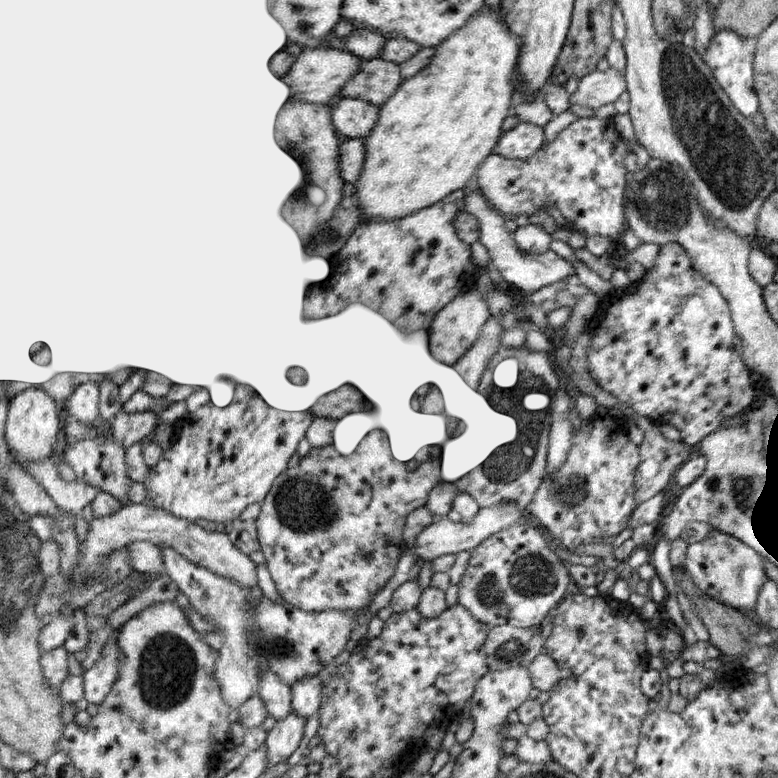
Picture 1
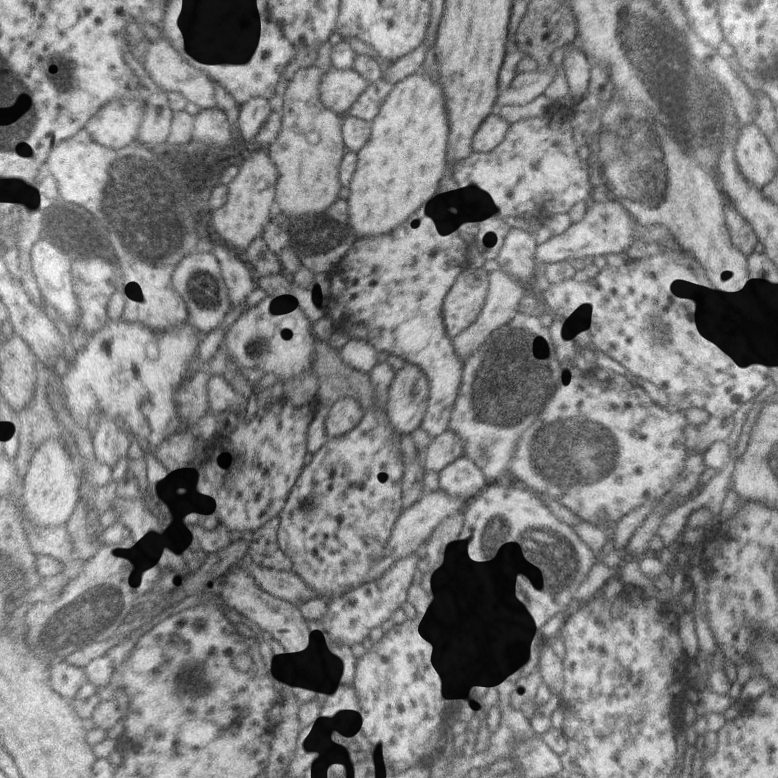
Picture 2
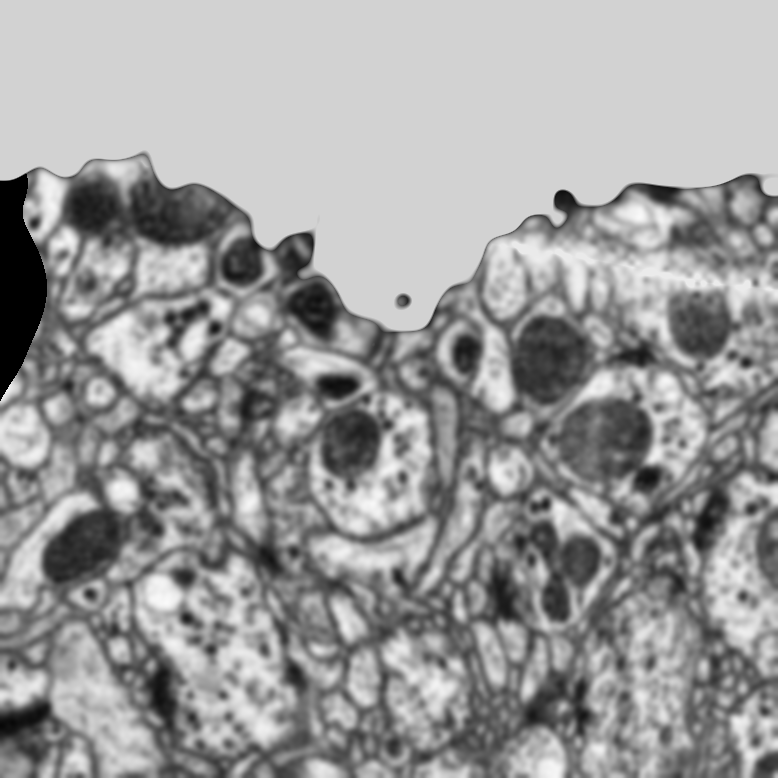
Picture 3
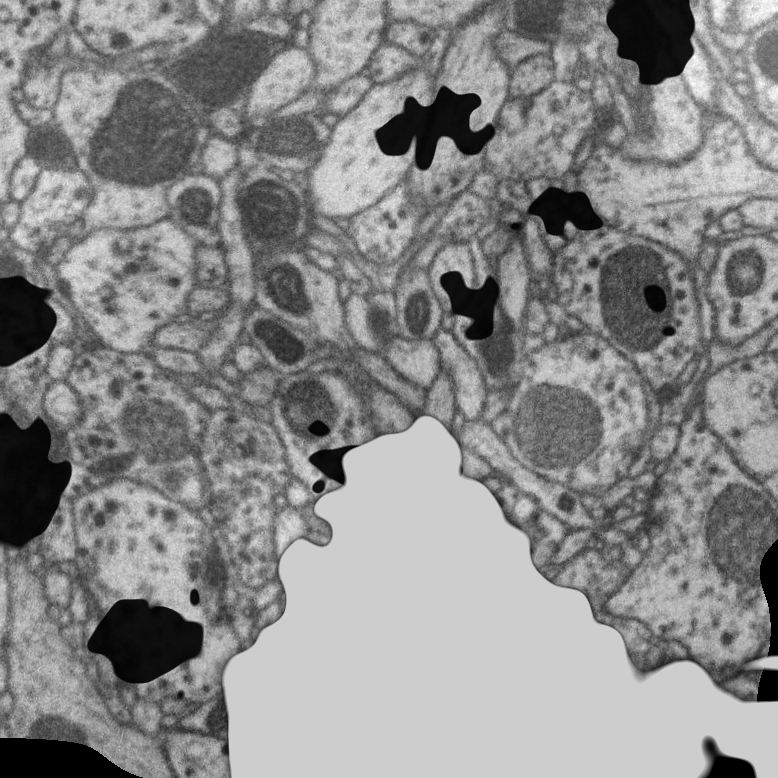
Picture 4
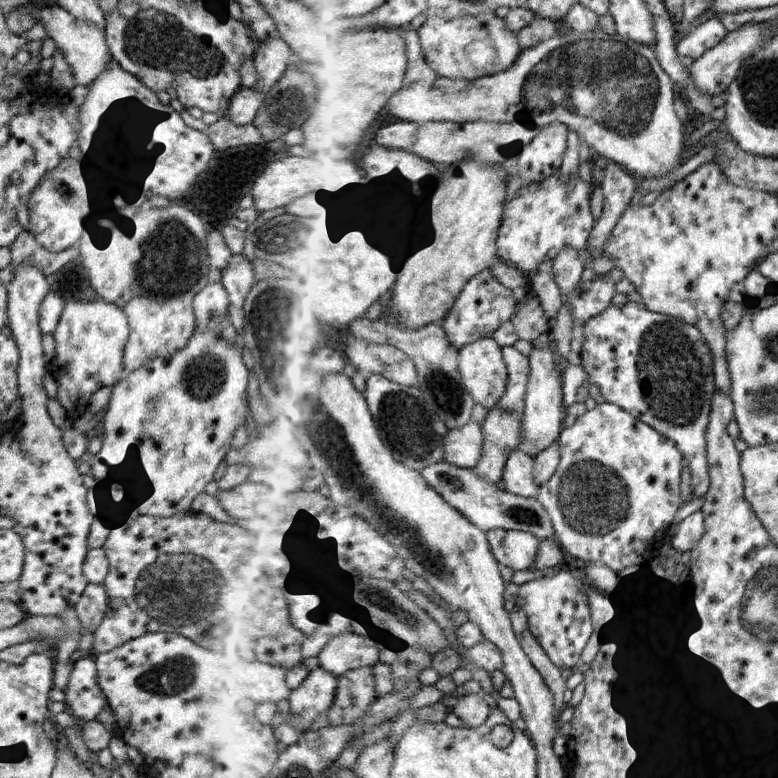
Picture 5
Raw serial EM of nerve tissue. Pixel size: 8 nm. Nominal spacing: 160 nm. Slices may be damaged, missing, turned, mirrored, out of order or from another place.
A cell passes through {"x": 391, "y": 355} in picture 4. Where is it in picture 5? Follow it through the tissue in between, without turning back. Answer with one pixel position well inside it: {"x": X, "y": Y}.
{"x": 463, "y": 447}

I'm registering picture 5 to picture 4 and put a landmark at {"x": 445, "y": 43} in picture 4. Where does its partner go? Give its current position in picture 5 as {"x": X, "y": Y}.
{"x": 450, "y": 136}

